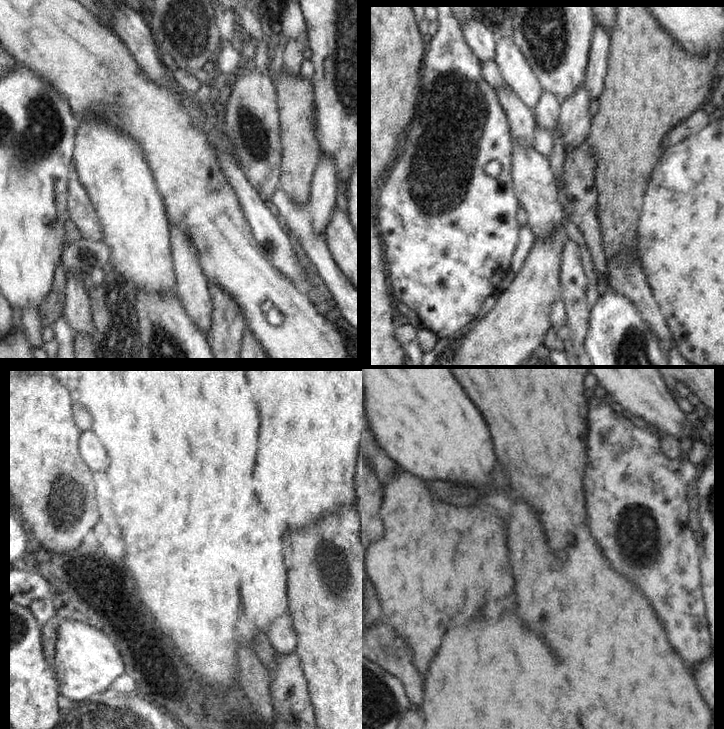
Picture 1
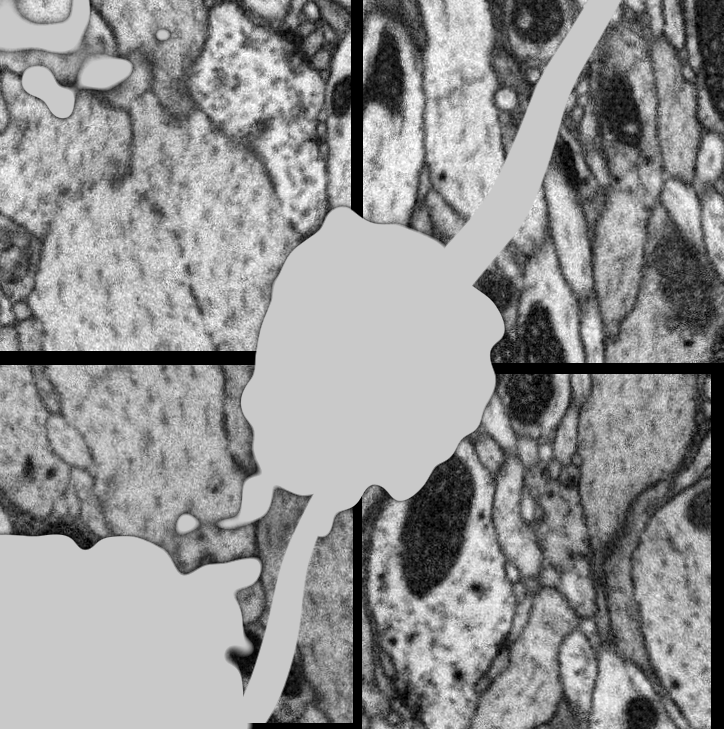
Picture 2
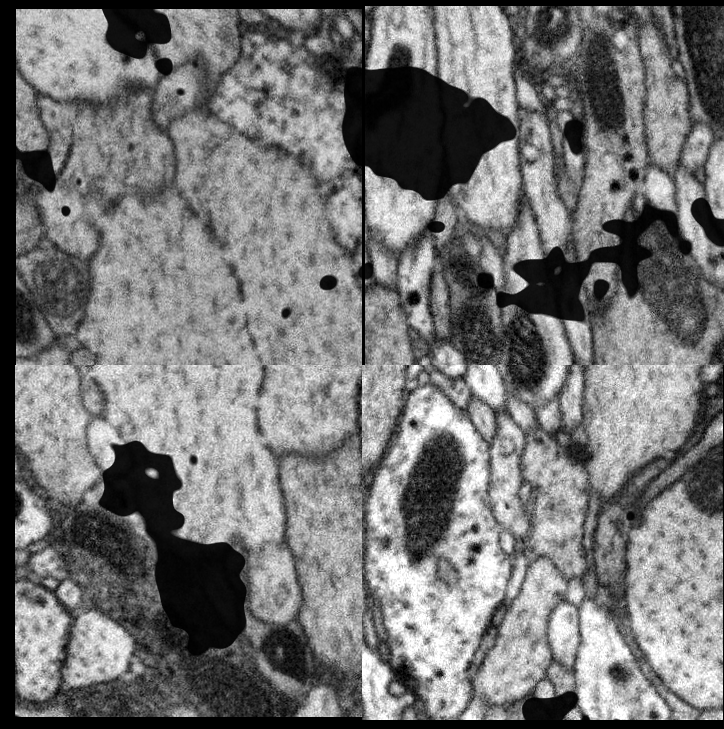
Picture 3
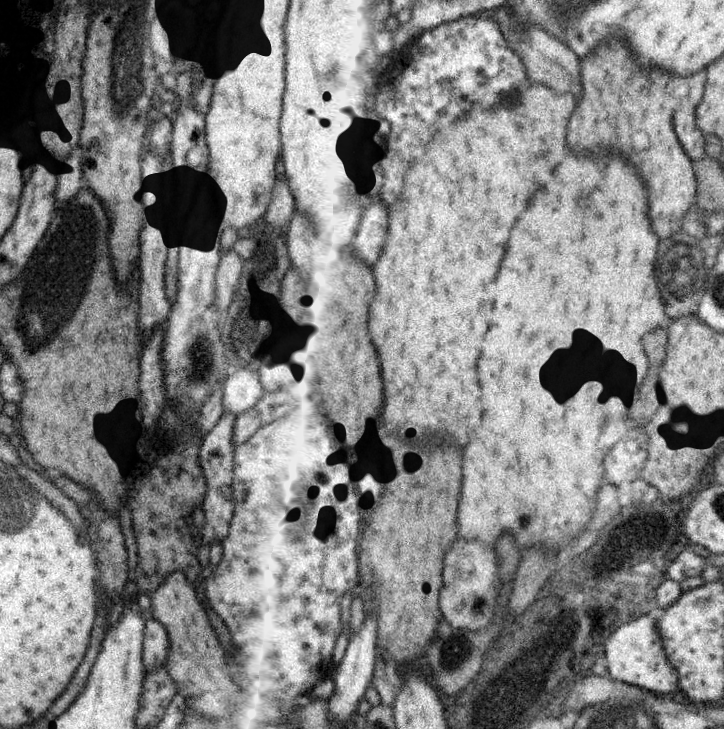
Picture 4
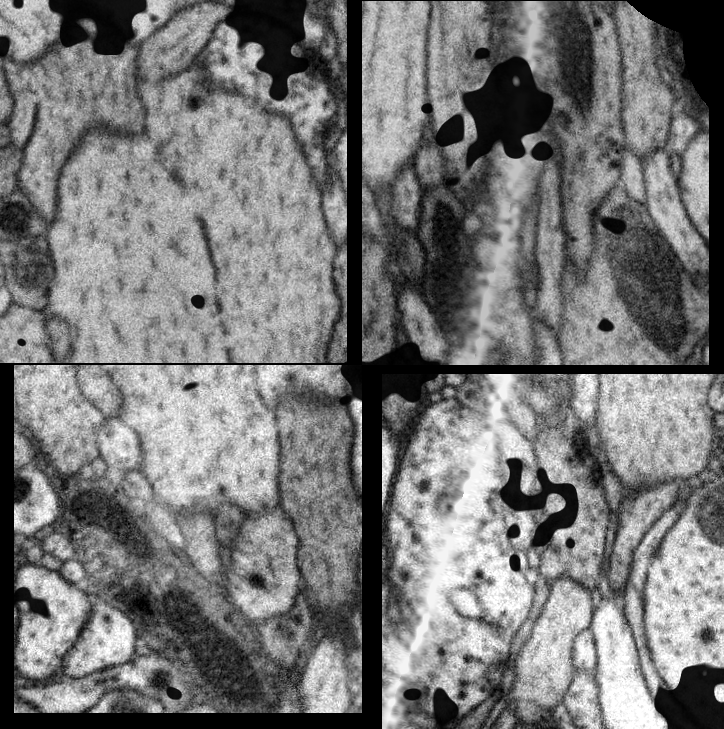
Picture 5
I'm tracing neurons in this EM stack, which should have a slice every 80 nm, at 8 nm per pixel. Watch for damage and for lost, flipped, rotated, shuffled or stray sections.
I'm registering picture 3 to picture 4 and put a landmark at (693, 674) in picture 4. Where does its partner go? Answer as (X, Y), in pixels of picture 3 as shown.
(46, 670)

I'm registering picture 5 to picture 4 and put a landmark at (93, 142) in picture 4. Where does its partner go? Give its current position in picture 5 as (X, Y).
(611, 144)

